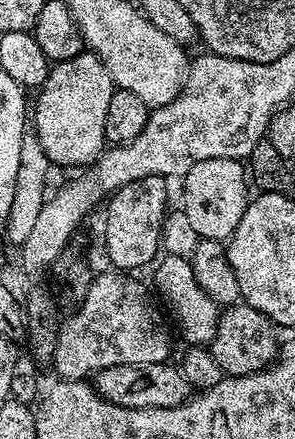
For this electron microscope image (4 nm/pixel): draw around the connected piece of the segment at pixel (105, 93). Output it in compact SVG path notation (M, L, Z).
M88 49L82 51L80 55L71 57L67 61L63 61L62 63L54 63L52 66L50 66L47 81L39 89L38 95L41 96L39 96L37 99L37 112L35 112L34 115L32 112L31 115L32 130L37 135L38 140L42 143L43 151L49 158L50 164L57 166L58 163L58 165L61 167L77 167L73 169L81 169L92 163L93 160L96 159L102 151L106 150L107 136L105 133L105 126L107 125L107 109L111 109L111 97L113 96L114 90L115 88L113 85L113 78L111 77L111 73L107 73L107 69L103 65L103 61L100 59L100 57L93 54L93 52Z

